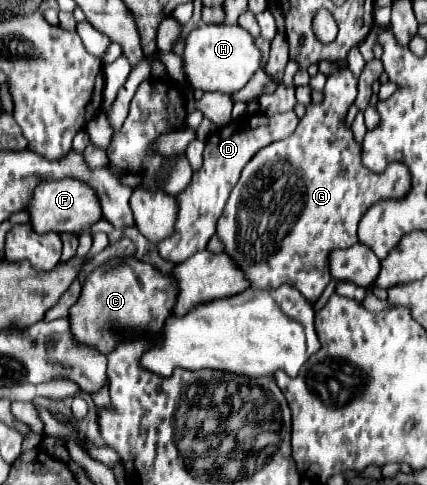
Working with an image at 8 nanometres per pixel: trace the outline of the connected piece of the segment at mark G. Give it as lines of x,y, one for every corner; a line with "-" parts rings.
338,70
328,76
324,100
306,106
306,114
300,118
292,136
262,148
242,170
242,176
226,202
224,214
218,220
216,234
222,238
232,260
246,272
252,288
270,290
280,284
292,284
292,288
302,292
310,302
316,302
330,282
328,254
336,248
350,248
358,242
358,222
376,200
406,196
410,188
410,172
406,164
389,164
382,174
368,172
368,168
360,164
360,144
354,140
352,130
344,120
356,94
358,78
354,78
350,70

